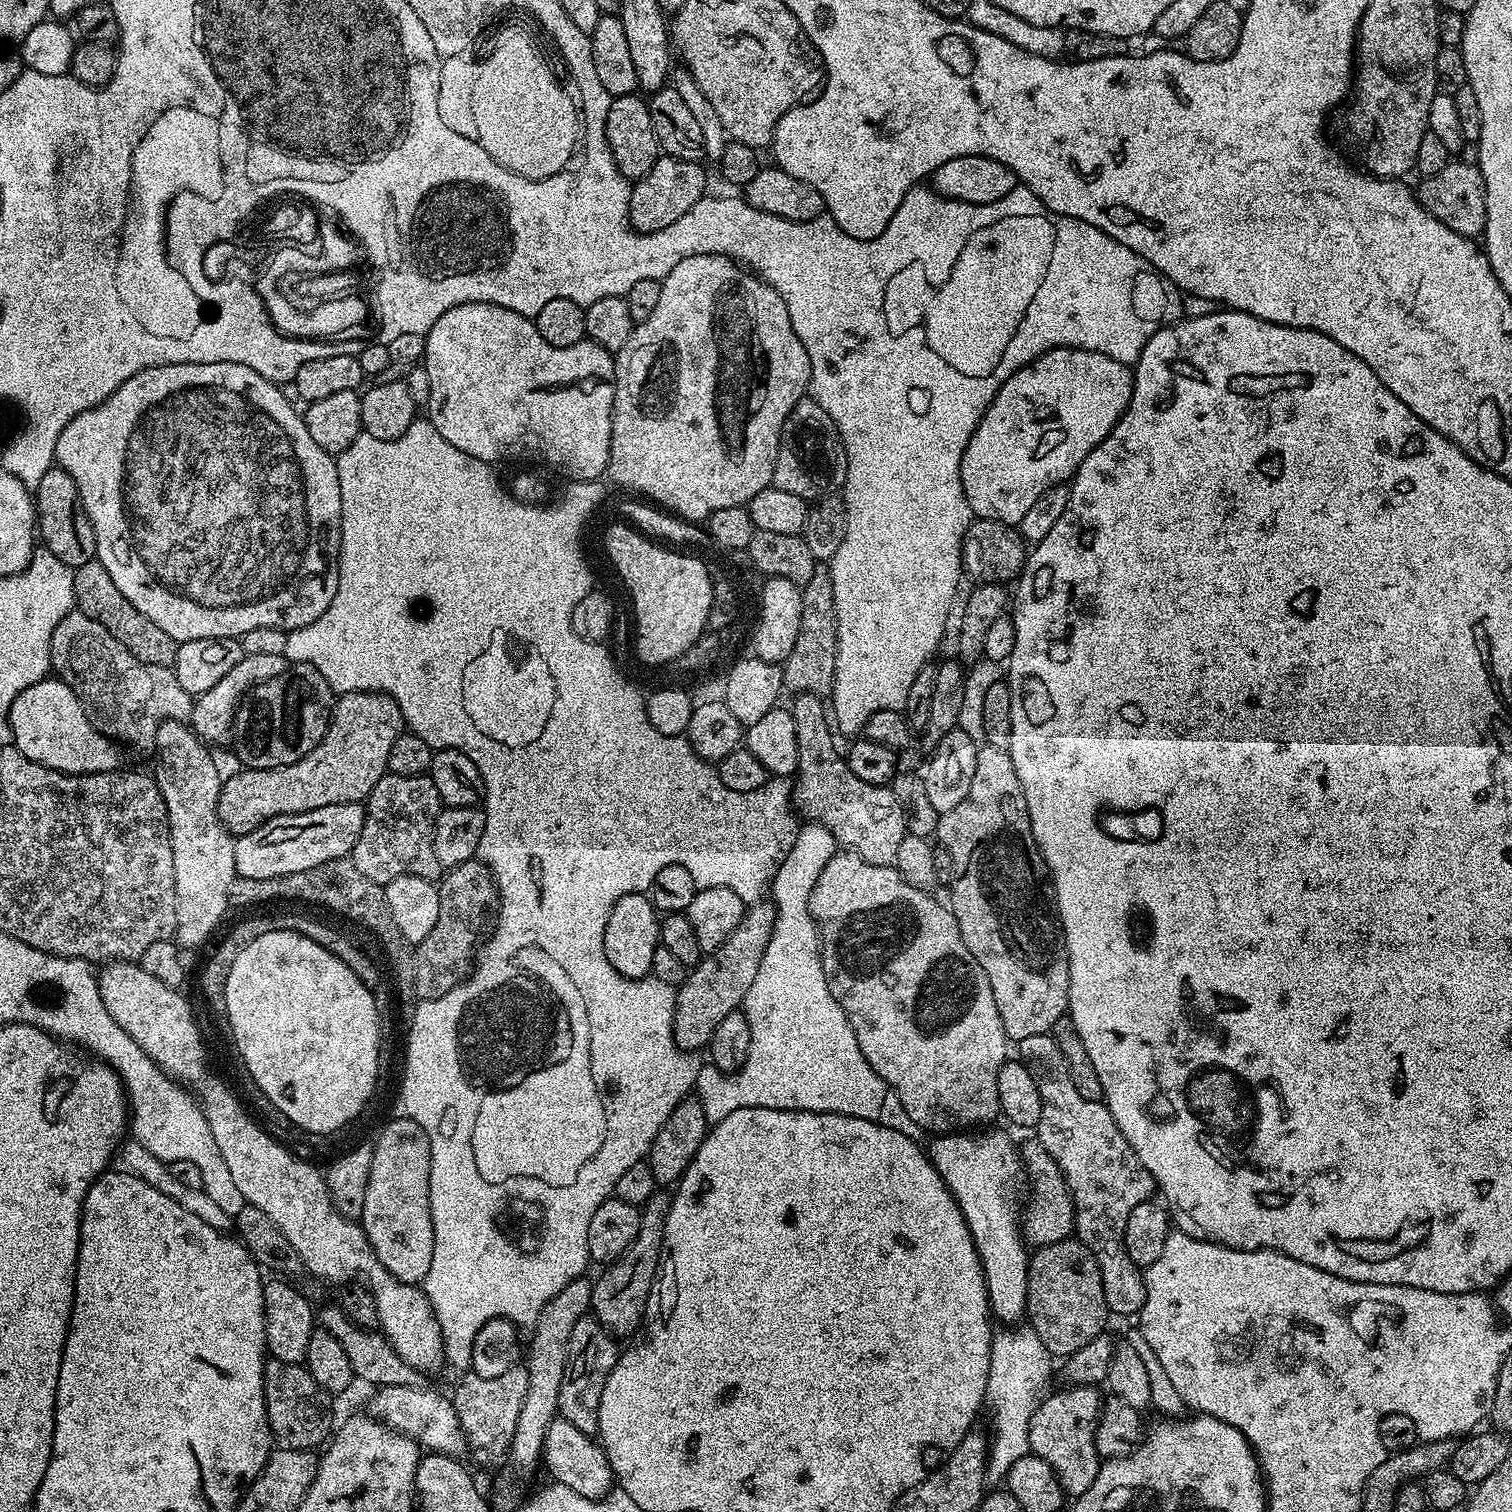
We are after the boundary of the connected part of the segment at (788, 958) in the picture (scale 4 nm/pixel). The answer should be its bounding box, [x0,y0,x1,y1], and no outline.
[694,822,890,1125]

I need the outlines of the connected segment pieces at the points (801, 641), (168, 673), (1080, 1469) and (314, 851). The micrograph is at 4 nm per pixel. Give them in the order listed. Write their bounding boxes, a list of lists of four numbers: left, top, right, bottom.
[[783,567,838,698],[52,610,194,749],[1028,1384,1102,1498],[235,803,365,879]]

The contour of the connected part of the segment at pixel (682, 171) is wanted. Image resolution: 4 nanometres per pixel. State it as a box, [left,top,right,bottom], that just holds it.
[628,155,706,232]

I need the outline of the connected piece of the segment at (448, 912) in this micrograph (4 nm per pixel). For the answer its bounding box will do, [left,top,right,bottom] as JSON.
[415,858,498,1000]

